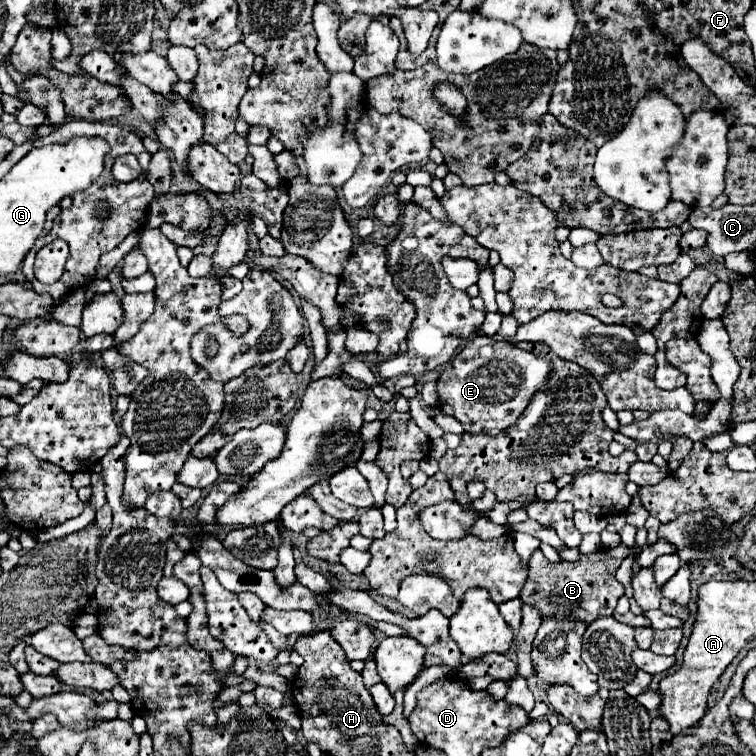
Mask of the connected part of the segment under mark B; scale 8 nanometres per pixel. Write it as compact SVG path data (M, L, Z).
M620 544L616 548L600 548L592 556L580 556L578 562L558 562L552 564L544 558L540 550L536 550L528 564L528 578L522 588L522 602L536 608L542 620L580 620L594 622L600 616L614 614L618 598L624 594L624 586L614 578L622 560L630 554L630 550Z

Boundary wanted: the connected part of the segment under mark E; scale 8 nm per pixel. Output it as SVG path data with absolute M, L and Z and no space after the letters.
M474 336L474 340L468 342L442 370L438 378L438 404L444 414L462 422L464 432L496 436L518 420L532 394L546 384L548 374L550 360L520 350L512 342Z

